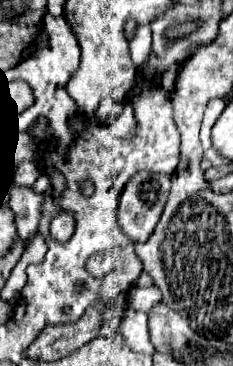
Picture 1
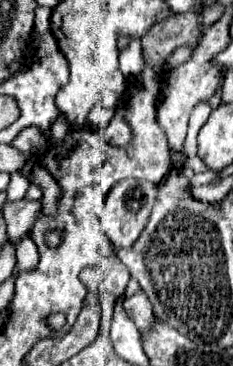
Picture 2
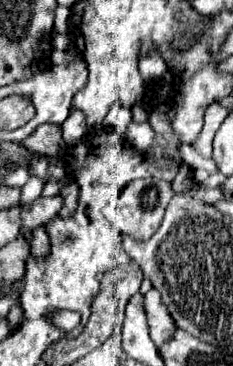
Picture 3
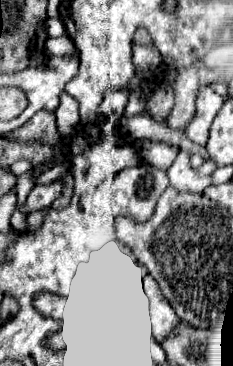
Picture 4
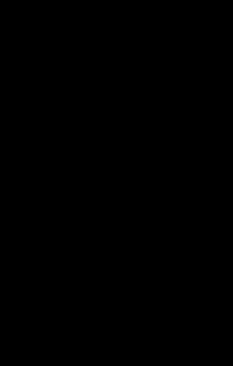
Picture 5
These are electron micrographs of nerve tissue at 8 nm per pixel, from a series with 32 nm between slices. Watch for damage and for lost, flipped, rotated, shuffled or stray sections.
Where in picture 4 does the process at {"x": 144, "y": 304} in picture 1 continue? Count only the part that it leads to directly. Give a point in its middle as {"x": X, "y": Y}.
{"x": 161, "y": 316}

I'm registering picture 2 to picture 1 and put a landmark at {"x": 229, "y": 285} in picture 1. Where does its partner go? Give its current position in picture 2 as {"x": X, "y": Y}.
{"x": 220, "y": 294}

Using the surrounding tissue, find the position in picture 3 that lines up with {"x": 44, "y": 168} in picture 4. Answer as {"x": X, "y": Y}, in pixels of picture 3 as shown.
{"x": 49, "y": 178}

